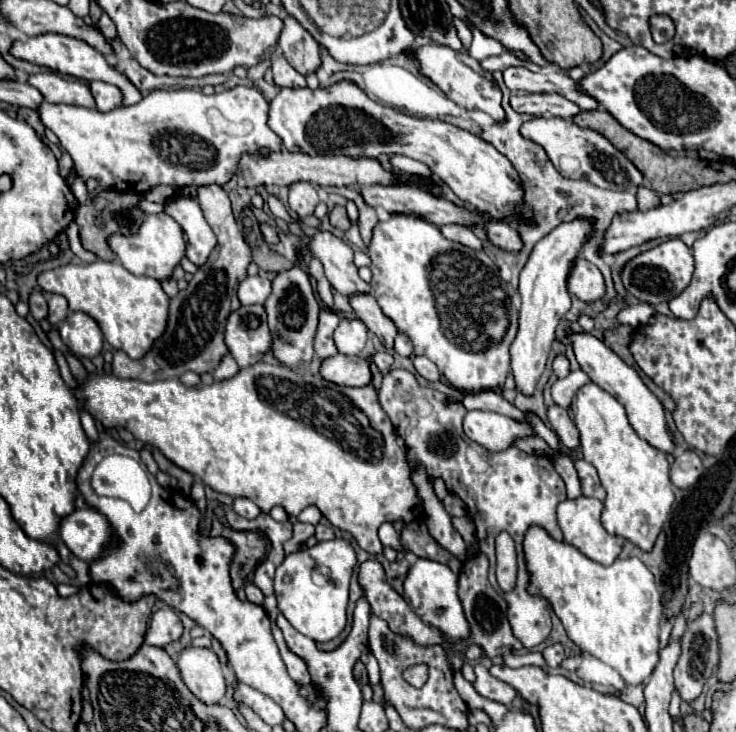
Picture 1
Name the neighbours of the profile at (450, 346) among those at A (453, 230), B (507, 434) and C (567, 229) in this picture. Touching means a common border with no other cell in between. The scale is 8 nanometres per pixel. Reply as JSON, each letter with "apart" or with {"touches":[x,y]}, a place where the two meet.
{"A":{"touches":[458,242]},"B":"apart","C":{"touches":[513,340]}}

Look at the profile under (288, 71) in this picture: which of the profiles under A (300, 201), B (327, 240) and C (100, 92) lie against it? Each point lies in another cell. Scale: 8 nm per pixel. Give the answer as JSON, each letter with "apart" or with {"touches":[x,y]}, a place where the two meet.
{"A":"apart","B":"apart","C":"apart"}

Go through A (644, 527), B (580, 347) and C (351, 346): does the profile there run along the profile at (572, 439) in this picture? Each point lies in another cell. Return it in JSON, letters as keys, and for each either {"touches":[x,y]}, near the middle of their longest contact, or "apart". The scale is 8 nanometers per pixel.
{"A":{"touches":[578,433]},"B":"apart","C":"apart"}

